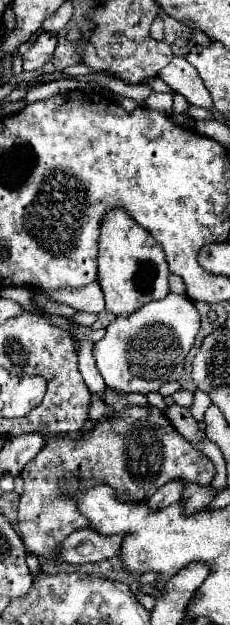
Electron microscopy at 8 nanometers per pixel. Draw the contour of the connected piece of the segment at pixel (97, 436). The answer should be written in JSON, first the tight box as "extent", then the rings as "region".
{"extent":[17,405,213,561],"region":[[[129,405],[113,413],[113,417],[97,421],[91,429],[81,431],[77,437],[61,435],[59,443],[57,437],[47,437],[37,457],[23,469],[25,493],[19,499],[17,531],[27,553],[47,561],[57,561],[61,541],[65,541],[69,533],[89,527],[75,503],[63,497],[61,489],[65,487],[61,487],[61,479],[95,479],[97,483],[111,485],[125,501],[147,501],[169,479],[181,477],[185,481],[205,485],[213,481],[213,475],[213,463],[173,427],[165,411],[155,405]]]}

